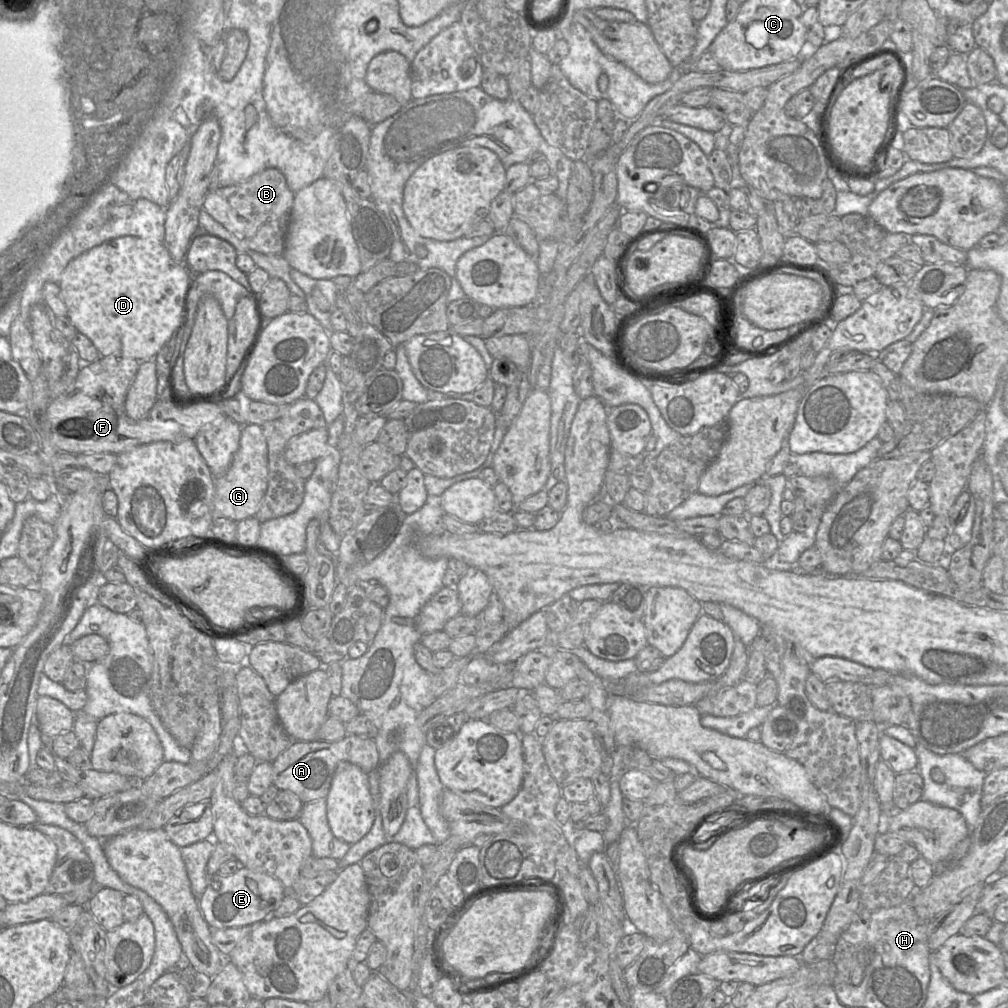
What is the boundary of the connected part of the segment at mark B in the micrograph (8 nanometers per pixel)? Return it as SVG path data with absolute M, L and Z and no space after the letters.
M268 168L241 183L210 190L203 208L250 249L283 256L294 196L284 175L278 169Z

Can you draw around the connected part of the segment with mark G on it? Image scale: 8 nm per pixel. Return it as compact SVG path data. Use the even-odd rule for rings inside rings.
M246 424L241 427L239 448L227 471L215 479L214 512L239 522L258 512L268 486L268 448L262 427Z

